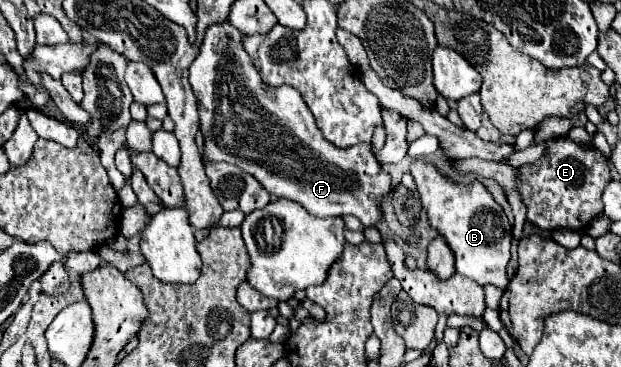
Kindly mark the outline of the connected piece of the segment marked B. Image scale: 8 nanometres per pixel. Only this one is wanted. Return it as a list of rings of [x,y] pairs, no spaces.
[[[418,158],[410,164],[410,174],[414,176],[430,226],[454,252],[456,272],[460,276],[472,278],[480,286],[492,284],[504,290],[510,282],[506,276],[506,266],[510,260],[510,222],[486,186],[478,180],[470,184],[452,182],[444,172],[424,158]]]

